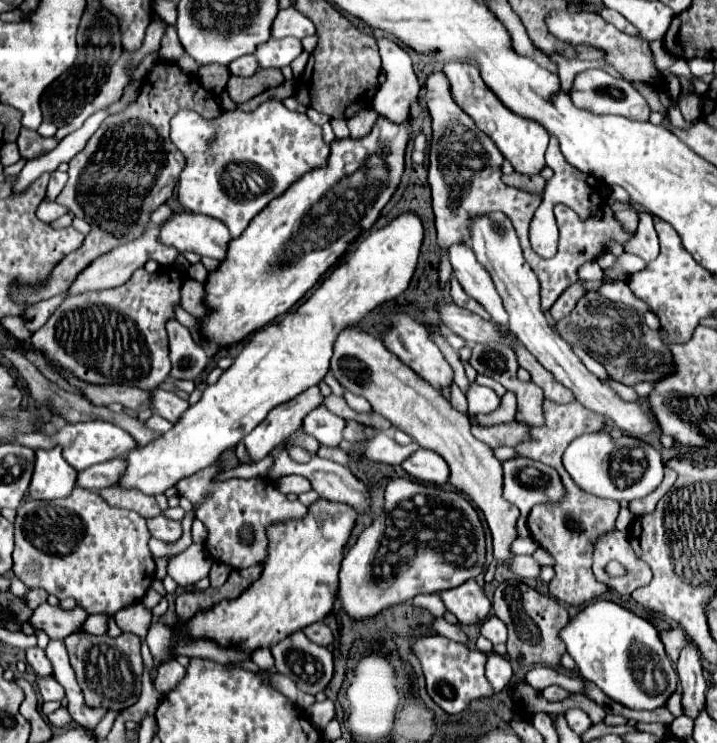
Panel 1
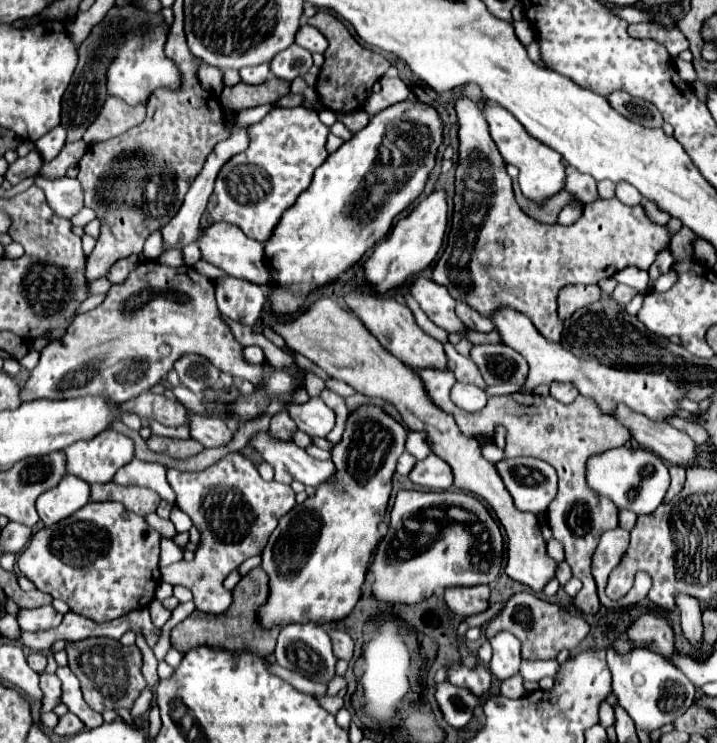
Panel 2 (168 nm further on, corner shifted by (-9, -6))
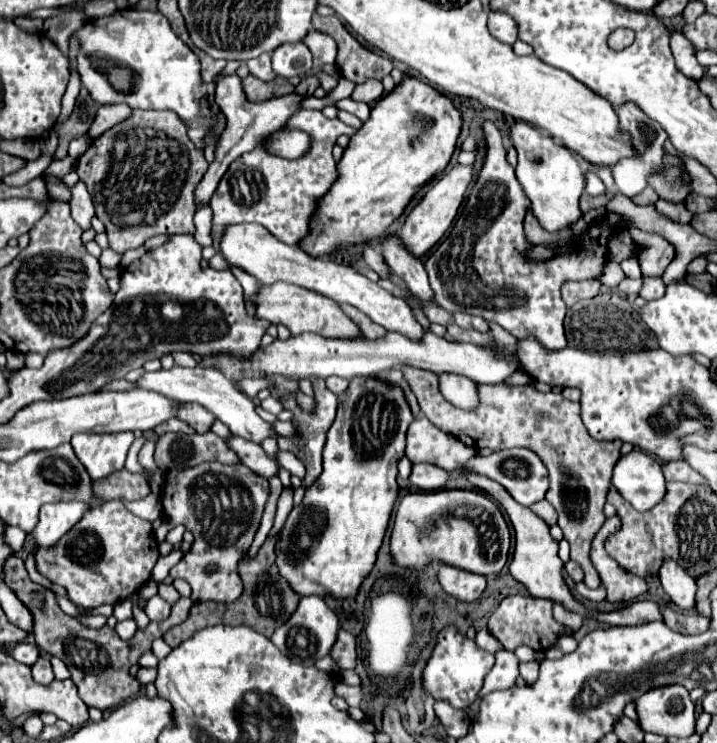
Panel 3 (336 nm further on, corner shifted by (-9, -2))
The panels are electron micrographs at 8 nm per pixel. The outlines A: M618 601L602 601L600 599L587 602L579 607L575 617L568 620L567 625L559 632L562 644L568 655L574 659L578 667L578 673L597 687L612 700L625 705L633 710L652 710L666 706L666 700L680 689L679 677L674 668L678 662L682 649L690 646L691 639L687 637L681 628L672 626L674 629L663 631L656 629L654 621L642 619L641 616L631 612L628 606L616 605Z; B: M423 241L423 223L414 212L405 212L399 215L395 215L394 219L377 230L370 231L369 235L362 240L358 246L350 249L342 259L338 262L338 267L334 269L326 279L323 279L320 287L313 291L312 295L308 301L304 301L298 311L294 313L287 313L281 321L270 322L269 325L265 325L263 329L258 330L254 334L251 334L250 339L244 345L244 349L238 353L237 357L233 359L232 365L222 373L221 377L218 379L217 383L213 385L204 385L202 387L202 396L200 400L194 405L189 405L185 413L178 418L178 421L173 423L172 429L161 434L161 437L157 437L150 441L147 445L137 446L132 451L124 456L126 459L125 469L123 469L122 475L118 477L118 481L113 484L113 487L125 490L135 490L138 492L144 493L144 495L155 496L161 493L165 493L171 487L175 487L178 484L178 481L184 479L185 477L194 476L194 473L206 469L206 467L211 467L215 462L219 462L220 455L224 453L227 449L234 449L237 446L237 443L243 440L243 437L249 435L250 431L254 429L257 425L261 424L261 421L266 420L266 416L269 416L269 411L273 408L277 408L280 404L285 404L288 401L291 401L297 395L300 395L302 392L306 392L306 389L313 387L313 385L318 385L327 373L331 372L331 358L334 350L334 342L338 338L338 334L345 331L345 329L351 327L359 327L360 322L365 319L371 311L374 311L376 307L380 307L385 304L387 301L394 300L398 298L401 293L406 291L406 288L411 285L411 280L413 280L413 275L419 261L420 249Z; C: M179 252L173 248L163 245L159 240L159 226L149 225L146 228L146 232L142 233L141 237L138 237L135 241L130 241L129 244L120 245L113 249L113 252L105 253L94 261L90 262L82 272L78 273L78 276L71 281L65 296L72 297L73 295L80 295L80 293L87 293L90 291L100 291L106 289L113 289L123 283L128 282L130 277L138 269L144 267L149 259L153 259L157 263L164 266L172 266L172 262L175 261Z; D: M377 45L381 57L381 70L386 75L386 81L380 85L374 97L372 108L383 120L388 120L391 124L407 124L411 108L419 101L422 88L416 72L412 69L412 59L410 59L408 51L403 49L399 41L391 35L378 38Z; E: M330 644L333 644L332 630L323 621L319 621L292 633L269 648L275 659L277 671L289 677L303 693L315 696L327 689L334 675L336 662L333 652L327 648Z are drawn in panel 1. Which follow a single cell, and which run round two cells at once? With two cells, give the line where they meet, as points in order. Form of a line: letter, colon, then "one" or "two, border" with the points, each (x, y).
A: two, border (660, 630), (658, 632), (659, 639), (663, 644), (665, 653), (674, 662)
B: one
C: one
D: one
E: two, border (300, 630), (312, 641), (326, 647)

